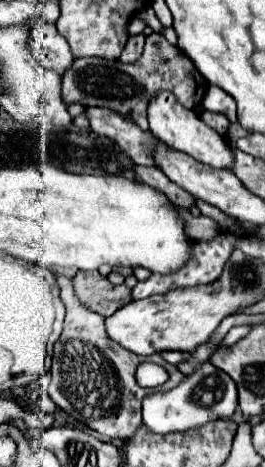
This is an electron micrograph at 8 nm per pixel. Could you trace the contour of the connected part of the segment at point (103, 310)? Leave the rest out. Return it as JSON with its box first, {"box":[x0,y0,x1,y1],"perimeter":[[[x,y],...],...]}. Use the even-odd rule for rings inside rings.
{"box":[73,270,131,316],"perimeter":[[[79,270],[73,276],[75,294],[89,310],[95,310],[101,316],[111,316],[115,310],[131,302],[131,288],[127,284],[113,286],[105,276],[91,270]]]}

